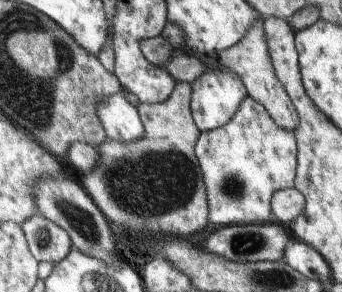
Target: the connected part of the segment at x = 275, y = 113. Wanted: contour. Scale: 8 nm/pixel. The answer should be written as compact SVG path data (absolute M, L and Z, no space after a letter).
M261 16L246 30L246 34L242 36L235 45L230 46L230 50L224 52L224 58L219 58L220 64L231 71L234 71L242 80L244 88L246 88L247 96L255 100L264 110L266 114L272 118L272 122L282 128L282 130L290 130L294 132L294 128L298 126L298 114L292 104L290 98L284 88L280 86L280 81L274 76L272 70L272 62L270 62L270 54L266 48L266 40L264 40L264 30L262 30L263 17Z

